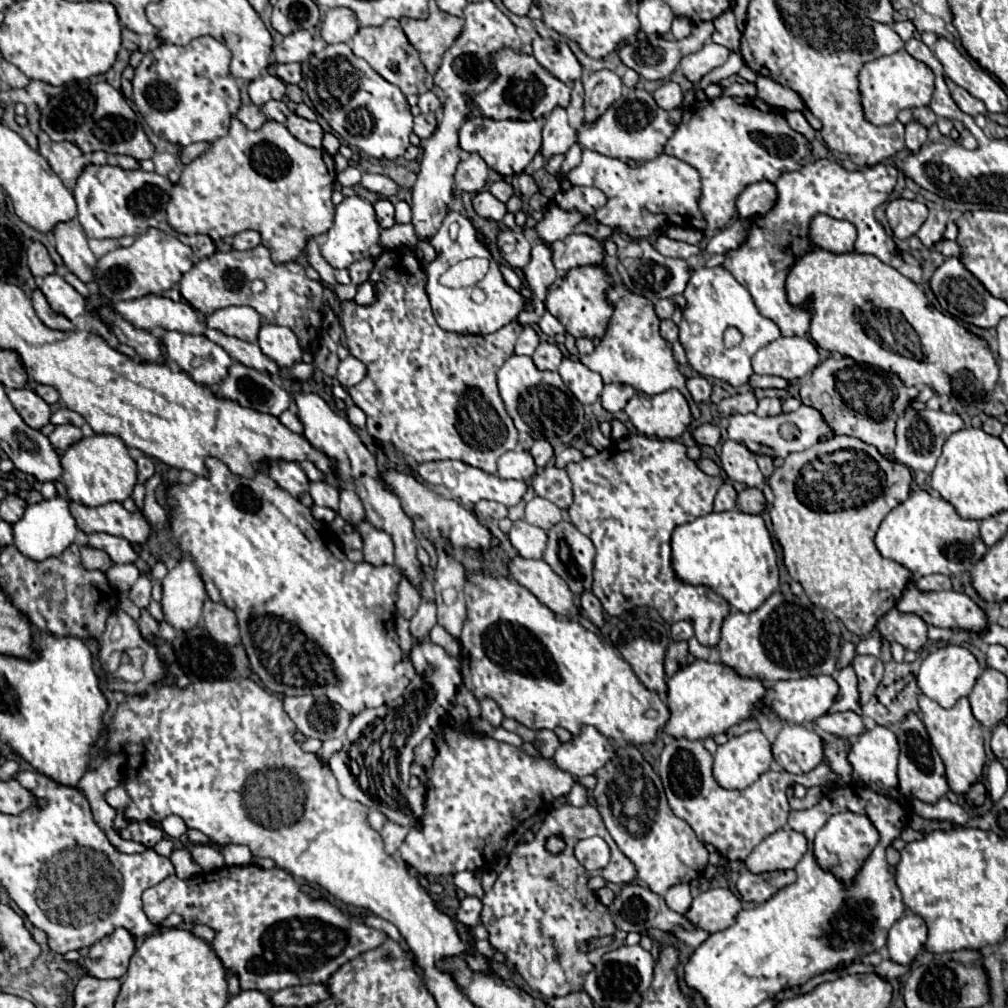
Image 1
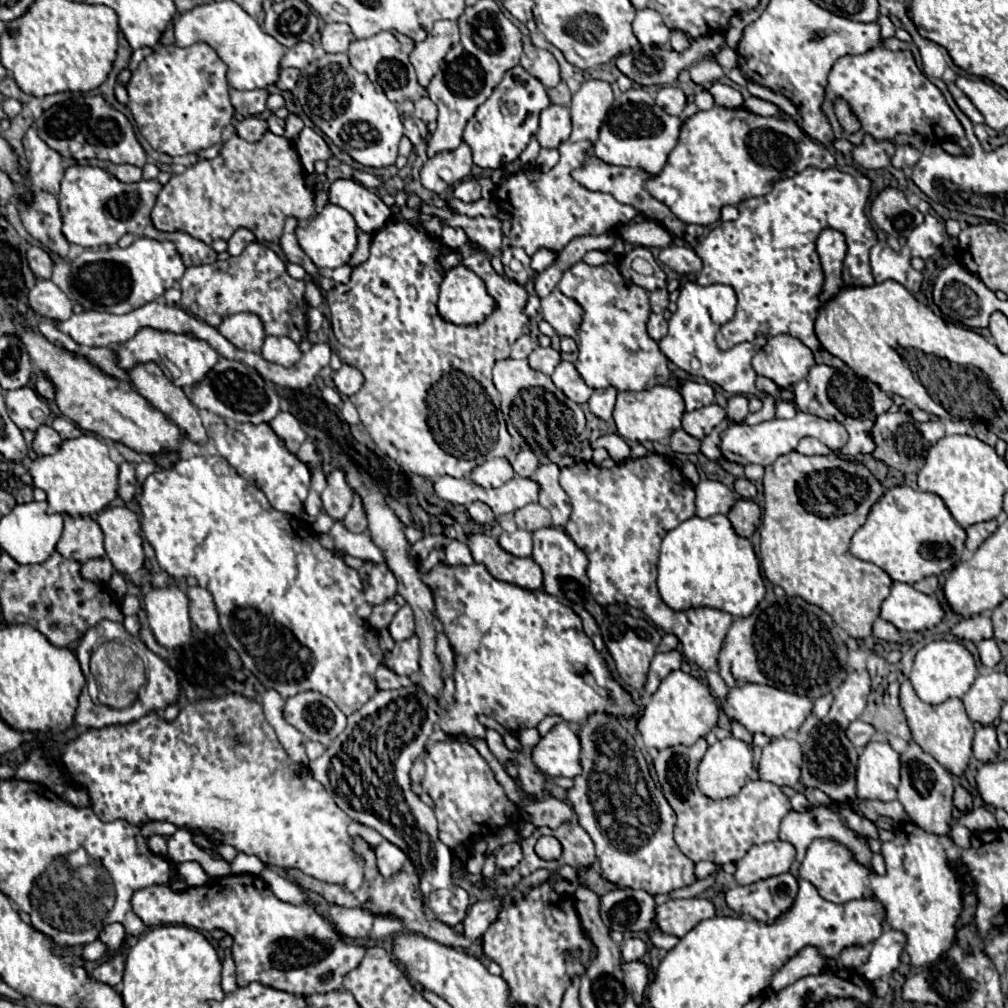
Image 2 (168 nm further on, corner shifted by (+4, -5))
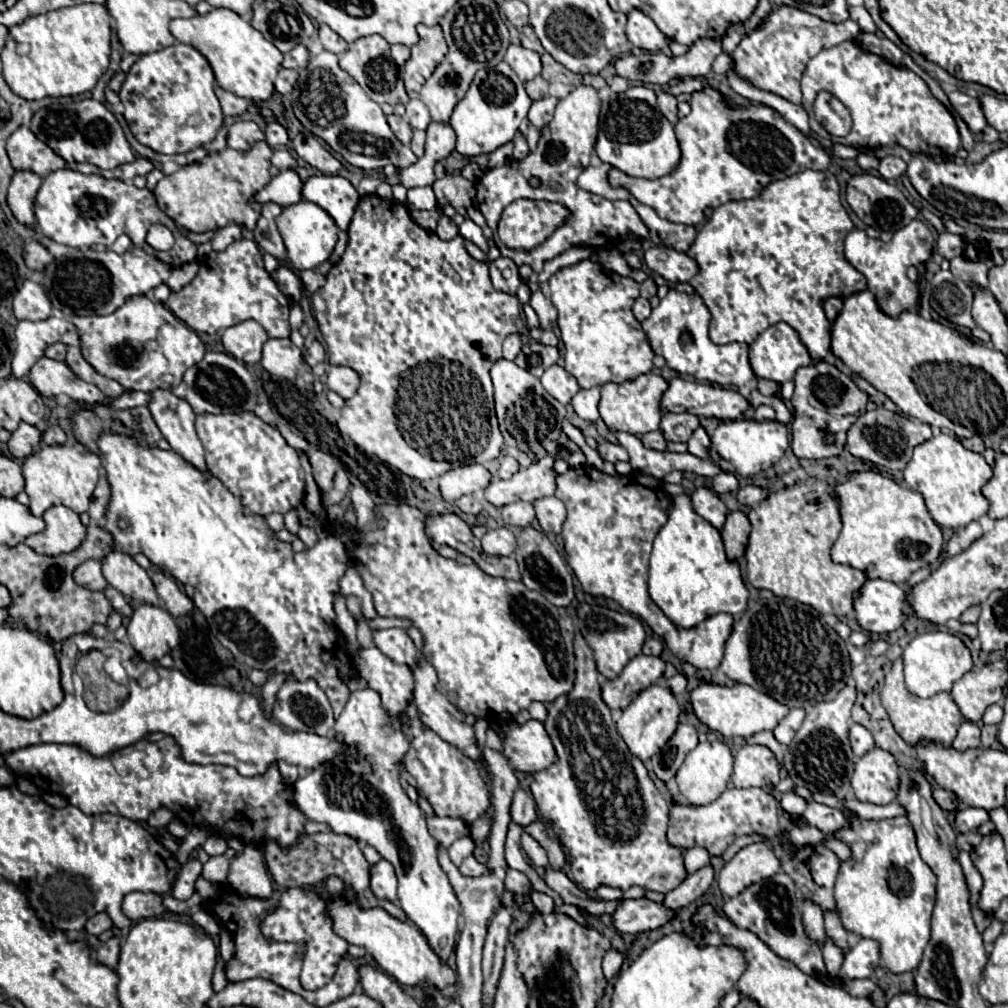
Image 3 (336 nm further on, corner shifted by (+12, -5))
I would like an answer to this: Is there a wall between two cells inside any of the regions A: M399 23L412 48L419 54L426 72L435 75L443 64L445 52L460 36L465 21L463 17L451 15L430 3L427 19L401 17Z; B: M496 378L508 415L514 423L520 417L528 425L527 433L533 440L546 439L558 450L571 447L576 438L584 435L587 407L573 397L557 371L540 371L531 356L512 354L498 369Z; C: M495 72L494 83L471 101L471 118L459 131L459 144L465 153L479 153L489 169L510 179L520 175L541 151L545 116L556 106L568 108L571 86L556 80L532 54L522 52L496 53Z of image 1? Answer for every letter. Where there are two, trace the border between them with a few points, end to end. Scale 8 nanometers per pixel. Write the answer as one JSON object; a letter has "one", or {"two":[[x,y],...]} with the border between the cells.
{"A":"one","B":"one","C":{"two":[[471,117],[486,116],[490,118],[521,120],[529,120],[539,116],[544,118]]}}

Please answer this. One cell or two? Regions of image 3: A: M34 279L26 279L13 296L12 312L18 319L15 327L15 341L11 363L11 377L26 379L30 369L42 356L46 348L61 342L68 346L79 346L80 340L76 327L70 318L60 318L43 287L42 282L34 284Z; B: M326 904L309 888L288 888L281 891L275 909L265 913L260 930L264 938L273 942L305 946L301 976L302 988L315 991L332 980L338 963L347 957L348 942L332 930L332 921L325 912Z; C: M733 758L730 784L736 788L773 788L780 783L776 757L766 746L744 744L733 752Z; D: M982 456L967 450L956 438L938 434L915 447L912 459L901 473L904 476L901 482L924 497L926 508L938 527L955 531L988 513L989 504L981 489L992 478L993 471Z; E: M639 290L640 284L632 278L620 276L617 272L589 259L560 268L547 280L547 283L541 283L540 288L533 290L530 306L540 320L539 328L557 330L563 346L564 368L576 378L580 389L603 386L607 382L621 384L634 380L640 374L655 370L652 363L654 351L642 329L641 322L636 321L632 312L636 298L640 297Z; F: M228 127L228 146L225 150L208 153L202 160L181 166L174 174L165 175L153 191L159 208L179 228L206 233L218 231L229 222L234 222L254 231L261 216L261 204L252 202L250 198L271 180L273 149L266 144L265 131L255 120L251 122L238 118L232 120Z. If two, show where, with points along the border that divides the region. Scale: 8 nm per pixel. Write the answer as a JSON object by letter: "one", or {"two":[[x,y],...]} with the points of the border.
{"A":{"two":[[55,313],[44,319],[21,319],[19,321]]},"B":"one","C":"one","D":"one","E":{"two":[[540,288],[555,308],[556,328]]},"F":{"two":[[264,141],[257,141],[246,151],[227,147]]}}

